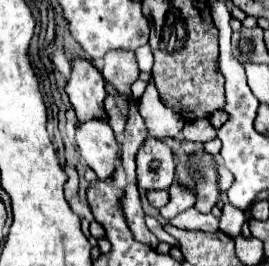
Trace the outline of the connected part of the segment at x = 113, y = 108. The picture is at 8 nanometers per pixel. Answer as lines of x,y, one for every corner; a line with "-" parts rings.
118,94
106,96
104,106
106,106
108,124
112,126
114,134
116,136
122,134
124,132
124,120
126,120
126,114
128,114
128,104
124,104
124,96
118,96

